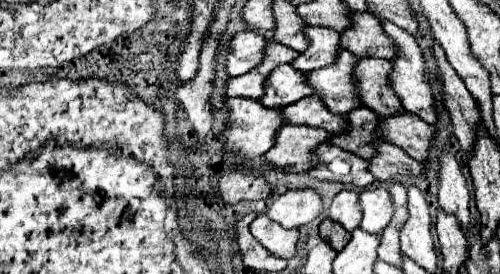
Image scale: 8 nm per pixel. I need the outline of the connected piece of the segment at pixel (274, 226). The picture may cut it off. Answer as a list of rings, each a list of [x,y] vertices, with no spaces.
[[[265,214],[257,216],[249,226],[253,238],[275,258],[291,258],[295,254],[299,232],[297,228],[285,230],[277,222],[271,222]]]

